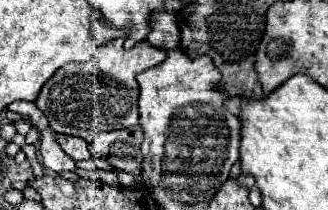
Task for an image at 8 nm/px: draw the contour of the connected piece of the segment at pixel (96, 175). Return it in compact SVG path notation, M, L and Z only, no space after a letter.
M78 169L76 173L78 173L78 175L80 175L80 177L83 179L90 179L90 180L99 179L105 183L119 184L116 175L114 175L114 173L111 171L99 170L99 169L95 171L88 171L84 169Z

